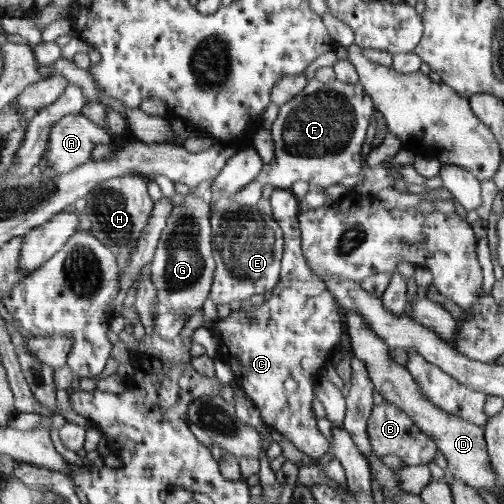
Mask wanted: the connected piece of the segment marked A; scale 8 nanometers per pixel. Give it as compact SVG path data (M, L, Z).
M73 113L56 122L49 135L49 142L48 152L39 162L40 169L41 171L52 169L56 173L62 174L74 171L74 168L79 168L82 164L88 164L92 160L93 149L98 144L109 144L111 135L98 124L88 120L82 113Z

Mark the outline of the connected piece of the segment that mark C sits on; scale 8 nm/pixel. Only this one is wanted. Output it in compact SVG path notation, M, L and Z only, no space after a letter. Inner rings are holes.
M274 189L270 195L273 220L283 231L283 256L281 258L280 280L272 290L270 299L260 305L245 303L239 311L231 311L226 317L218 317L211 328L219 340L218 359L232 365L236 371L236 380L255 404L264 424L274 428L285 436L312 459L318 459L328 452L328 438L318 432L316 418L312 414L312 381L314 374L324 366L328 350L340 342L342 336L342 314L334 302L334 294L309 267L302 252L300 222L300 200L289 189Z

